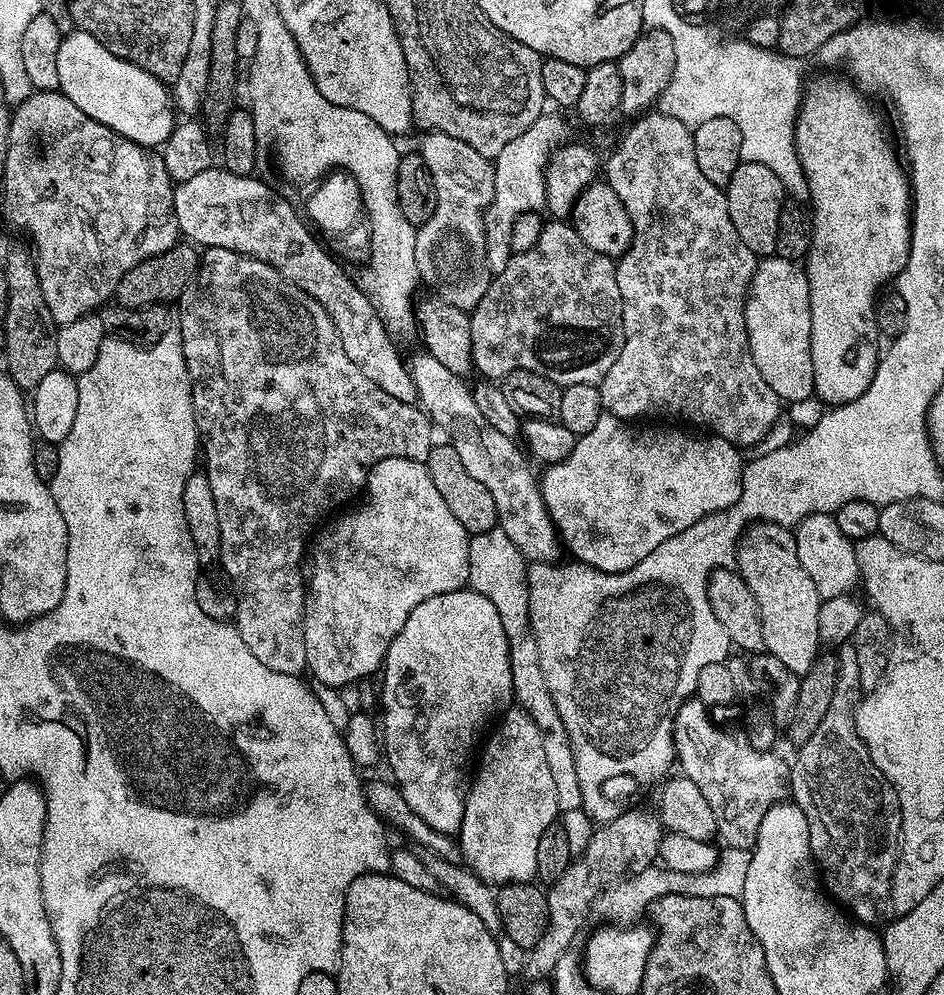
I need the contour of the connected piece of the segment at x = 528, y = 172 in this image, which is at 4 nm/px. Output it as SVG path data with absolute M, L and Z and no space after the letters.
M545 114L540 116L514 142L506 145L506 150L498 154L494 161L494 196L484 212L485 225L496 224L496 233L486 240L486 263L493 273L502 271L506 262L514 255L510 246L510 226L514 226L518 214L535 212L545 207L544 168L554 149L561 143L560 131L564 120L560 116Z

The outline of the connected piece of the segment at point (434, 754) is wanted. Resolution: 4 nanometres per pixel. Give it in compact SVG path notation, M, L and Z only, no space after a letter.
M465 586L454 590L450 594L438 594L434 598L426 598L426 602L422 602L419 606L414 606L414 610L410 610L410 618L406 618L406 626L402 626L402 630L398 630L398 634L394 638L394 642L390 642L390 650L384 656L382 665L382 677L384 676L384 724L382 720L382 752L386 757L386 764L388 760L388 768L392 771L391 779L394 781L397 788L399 788L402 798L406 798L406 806L410 806L410 810L414 810L414 814L418 814L418 818L423 818L426 826L434 826L434 830L438 830L442 834L450 837L455 837L462 826L462 814L464 813L464 798L466 795L466 776L464 780L464 763L468 760L468 755L472 752L472 747L481 739L480 731L484 727L489 727L488 719L499 717L505 710L513 707L514 697L512 695L512 675L510 674L510 650L508 649L508 639L506 638L506 630L502 630L502 618L498 618L498 610L494 607L494 602L490 602L490 598L486 598L482 594L473 592L471 588Z

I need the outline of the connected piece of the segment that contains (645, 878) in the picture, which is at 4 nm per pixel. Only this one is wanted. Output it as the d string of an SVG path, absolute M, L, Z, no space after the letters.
M725 847L719 853L715 867L702 874L678 874L663 866L653 866L642 870L642 874L630 876L612 885L599 897L598 912L605 916L605 921L628 926L641 919L640 915L649 911L652 901L666 894L682 894L690 898L734 898L740 900L746 886L746 870L750 870L751 851L746 848Z

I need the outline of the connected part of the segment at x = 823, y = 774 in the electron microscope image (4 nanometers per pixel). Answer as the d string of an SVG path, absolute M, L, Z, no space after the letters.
M844 646L839 649L838 659L838 676L836 678L836 689L834 690L834 702L830 702L830 710L826 710L817 719L812 732L808 736L808 741L800 748L800 753L793 759L790 764L792 774L792 786L790 789L791 799L802 810L802 814L806 814L806 822L810 826L810 846L812 847L812 858L816 862L819 879L822 881L823 887L829 896L840 905L841 909L847 910L859 923L869 926L875 925L875 920L880 916L880 907L885 907L886 901L892 895L892 875L896 869L896 861L900 859L900 821L902 819L902 805L895 788L884 779L884 776L878 770L878 766L874 766L874 762L870 758L867 746L862 742L862 738L856 733L856 718L854 709L858 703L857 697L852 697L852 691L860 688L860 675L858 674L858 658L854 654L851 646Z

